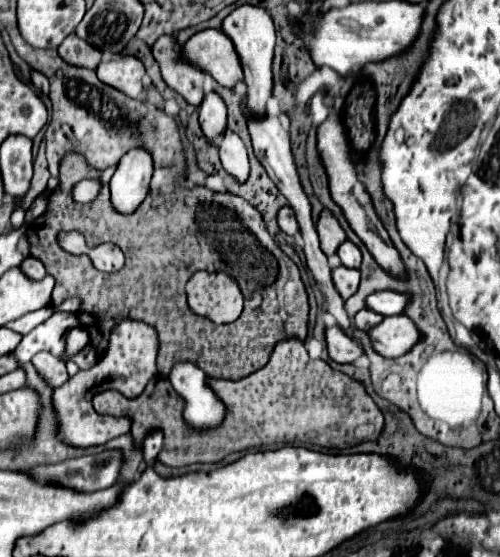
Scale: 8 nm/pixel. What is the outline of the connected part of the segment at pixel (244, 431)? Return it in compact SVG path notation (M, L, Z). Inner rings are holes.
M285 340L277 342L269 362L265 368L253 372L247 378L241 380L211 380L211 388L217 392L217 396L227 404L229 414L225 422L217 430L207 430L207 432L195 432L183 422L183 398L171 388L169 380L163 376L157 376L151 380L149 388L141 394L141 398L127 400L123 394L117 390L105 390L95 394L93 406L99 414L109 414L109 416L131 416L133 426L131 434L137 444L143 442L145 434L153 428L161 428L165 434L165 444L163 452L159 454L157 460L161 460L167 466L189 466L189 464L217 464L231 452L241 452L247 448L259 448L259 446L273 446L273 444L315 444L323 448L351 448L359 442L365 440L377 440L379 434L383 432L385 418L379 406L373 402L373 398L367 394L363 382L333 370L325 360L311 360L305 346L299 340Z

